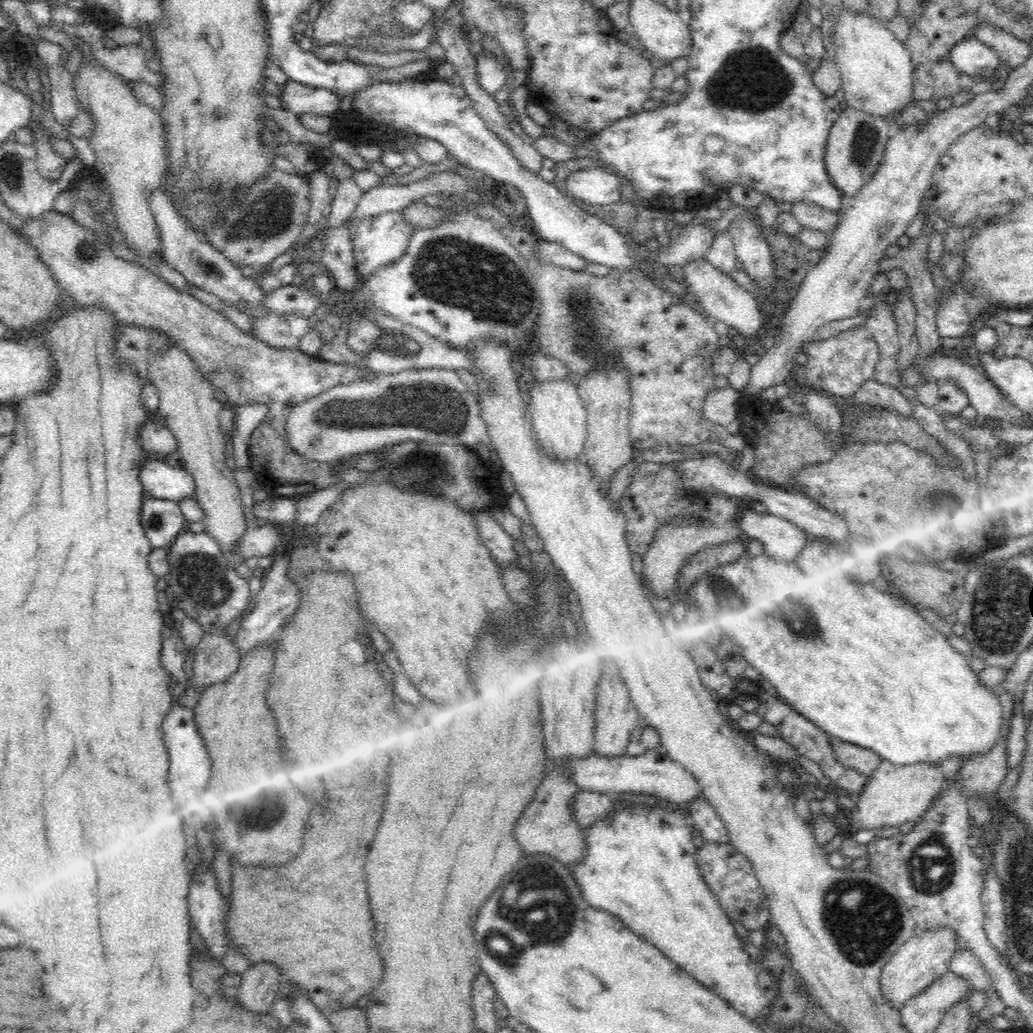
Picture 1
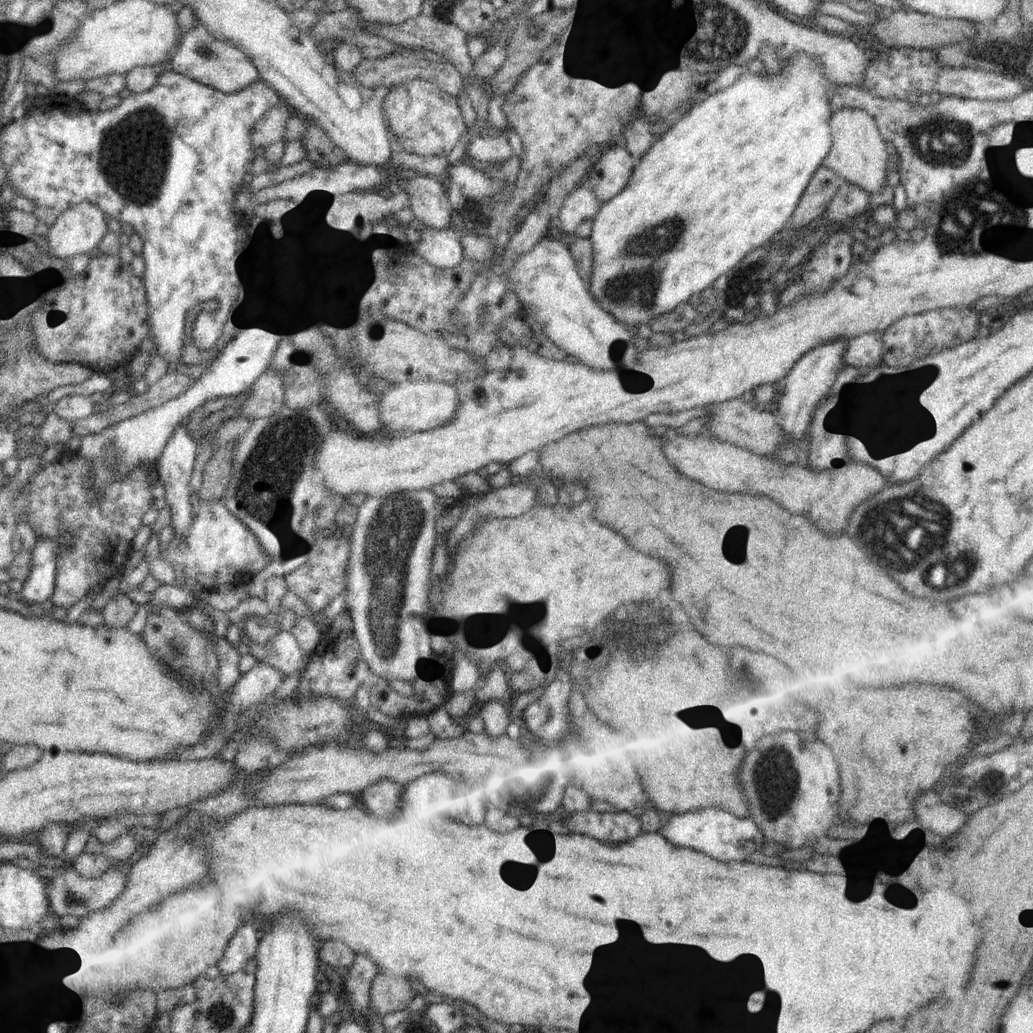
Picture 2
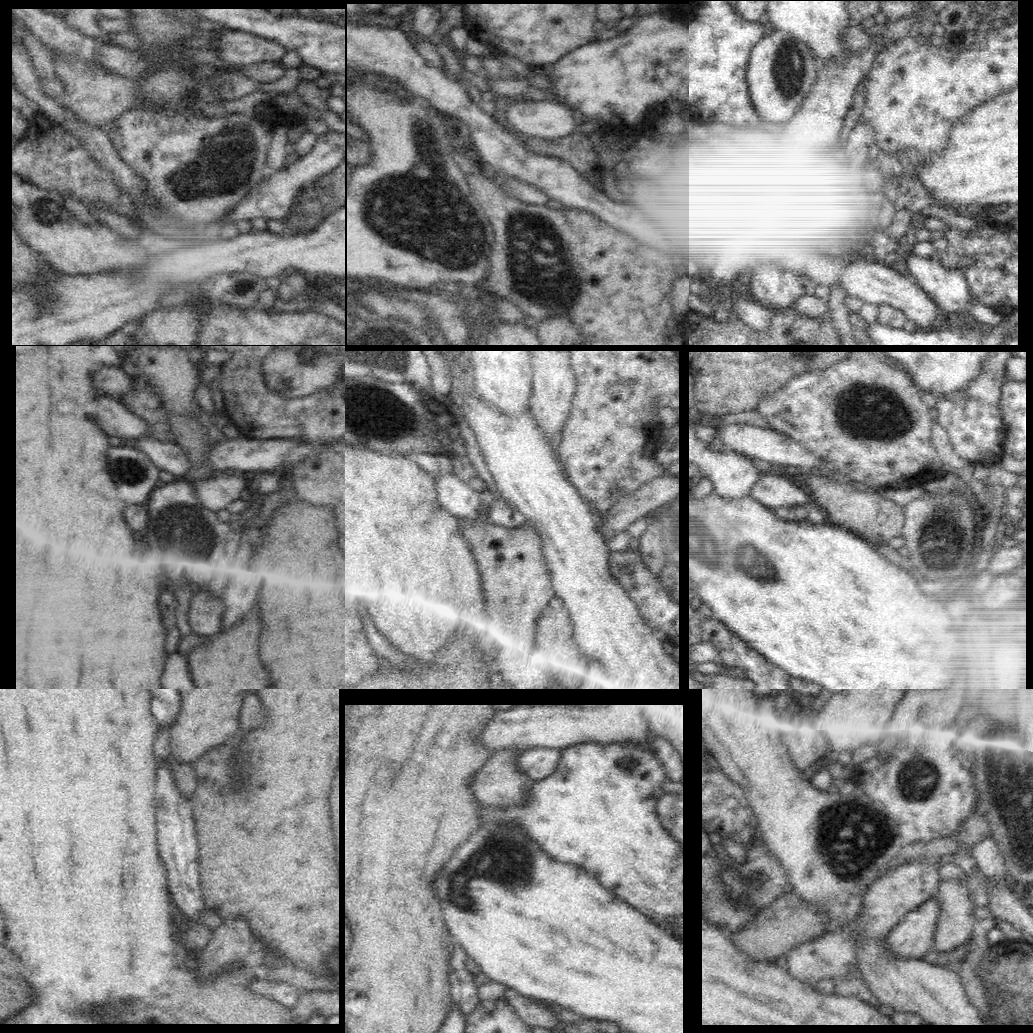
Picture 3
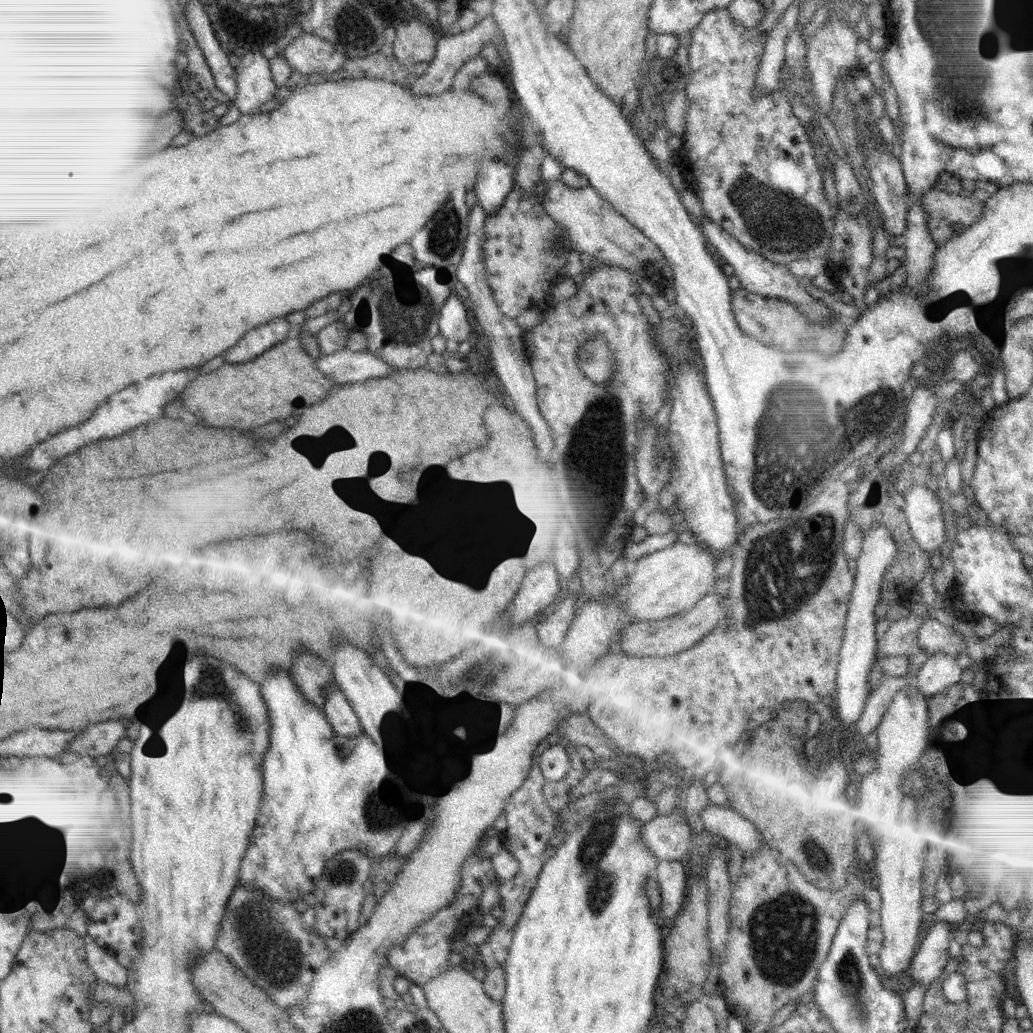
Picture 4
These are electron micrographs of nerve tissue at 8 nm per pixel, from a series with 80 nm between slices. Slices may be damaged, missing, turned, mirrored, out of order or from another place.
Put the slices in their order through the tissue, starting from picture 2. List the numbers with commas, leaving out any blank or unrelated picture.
2, 1, 3, 4

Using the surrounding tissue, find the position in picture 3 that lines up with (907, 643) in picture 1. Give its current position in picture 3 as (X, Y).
(850, 571)

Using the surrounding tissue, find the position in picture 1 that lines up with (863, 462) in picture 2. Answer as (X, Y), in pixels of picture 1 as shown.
(600, 849)

